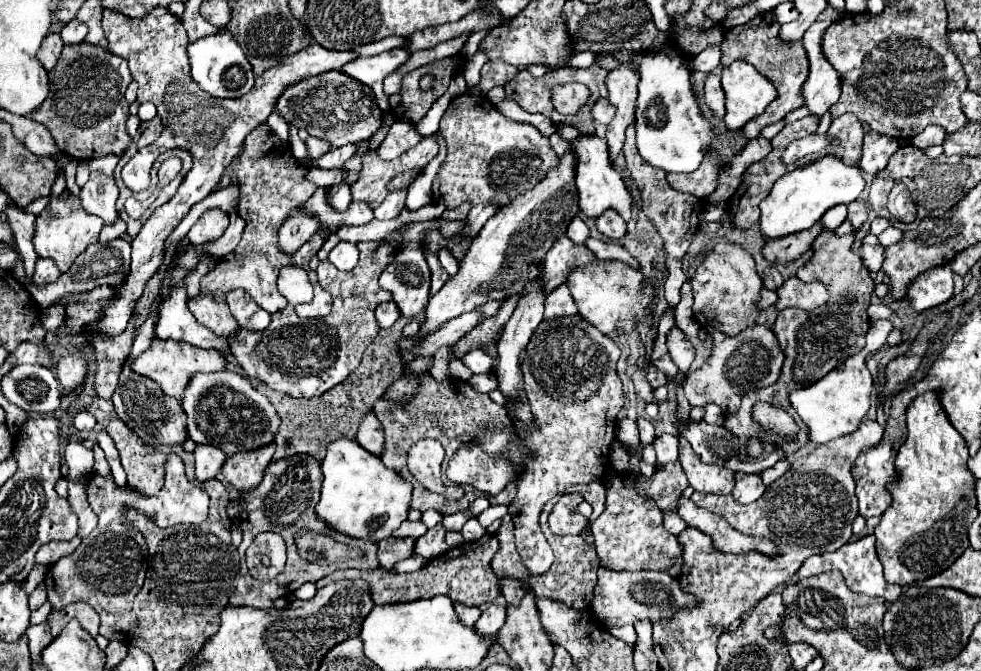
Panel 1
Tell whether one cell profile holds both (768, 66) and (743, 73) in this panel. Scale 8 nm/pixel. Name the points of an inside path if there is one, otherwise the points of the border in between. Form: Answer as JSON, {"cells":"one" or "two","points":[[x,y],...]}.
{"cells":"two","points":[[725,66],[730,66],[737,60],[744,60],[752,64],[759,74],[768,78],[777,89],[778,94],[767,108]]}

